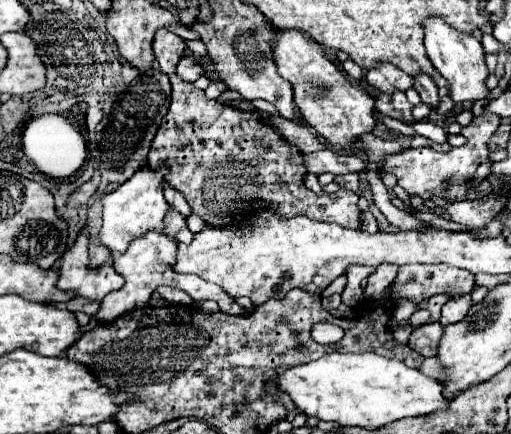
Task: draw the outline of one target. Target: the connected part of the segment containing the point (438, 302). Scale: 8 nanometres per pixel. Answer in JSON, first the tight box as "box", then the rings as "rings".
{"box":[416,294,450,322],"rings":[[[438,294],[438,296],[430,298],[430,300],[420,302],[416,310],[428,310],[430,312],[430,320],[428,322],[436,322],[440,318],[440,308],[448,302],[448,298],[450,298],[450,294]]]}

